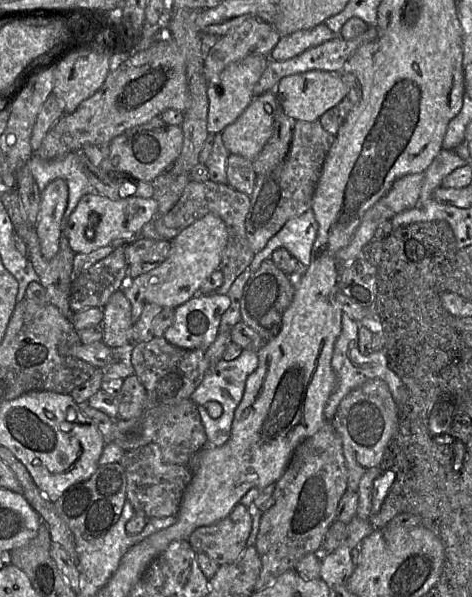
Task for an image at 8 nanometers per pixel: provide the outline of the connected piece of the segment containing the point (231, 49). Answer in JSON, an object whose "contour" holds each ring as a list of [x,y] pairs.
{"contour":[[[249,18],[217,39],[204,60],[207,87],[220,83],[220,73],[231,63],[249,55],[269,57],[281,36],[272,24]]]}

